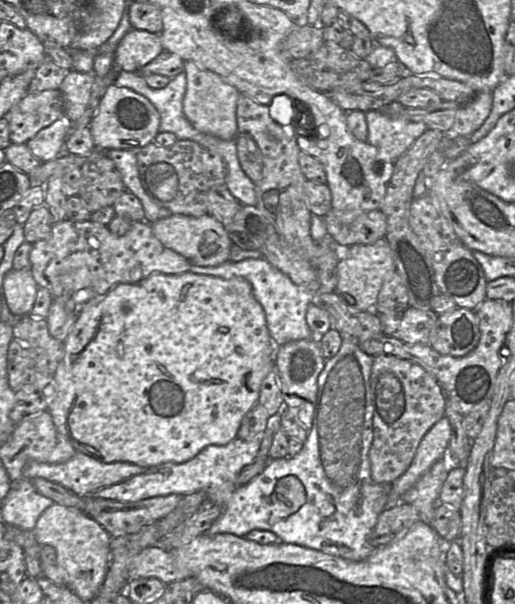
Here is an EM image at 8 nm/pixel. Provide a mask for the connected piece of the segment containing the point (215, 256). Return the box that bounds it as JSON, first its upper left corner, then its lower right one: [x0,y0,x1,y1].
[150,214,232,266]

